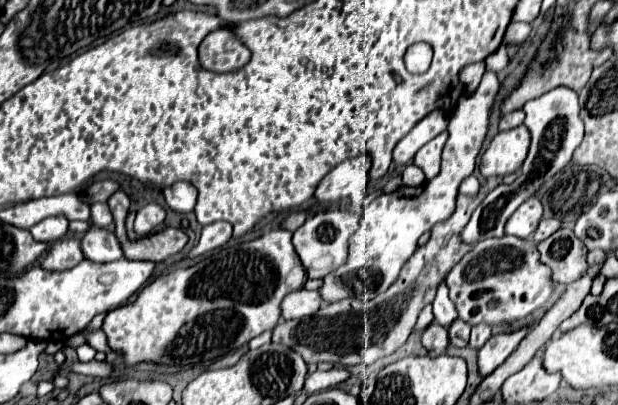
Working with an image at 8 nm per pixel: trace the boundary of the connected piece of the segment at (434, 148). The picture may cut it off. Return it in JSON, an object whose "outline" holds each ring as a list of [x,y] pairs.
{"outline":[[[445,130],[423,146],[414,157],[413,163],[423,170],[427,180],[434,178],[439,173],[441,154],[447,138],[449,138],[449,132]]]}

